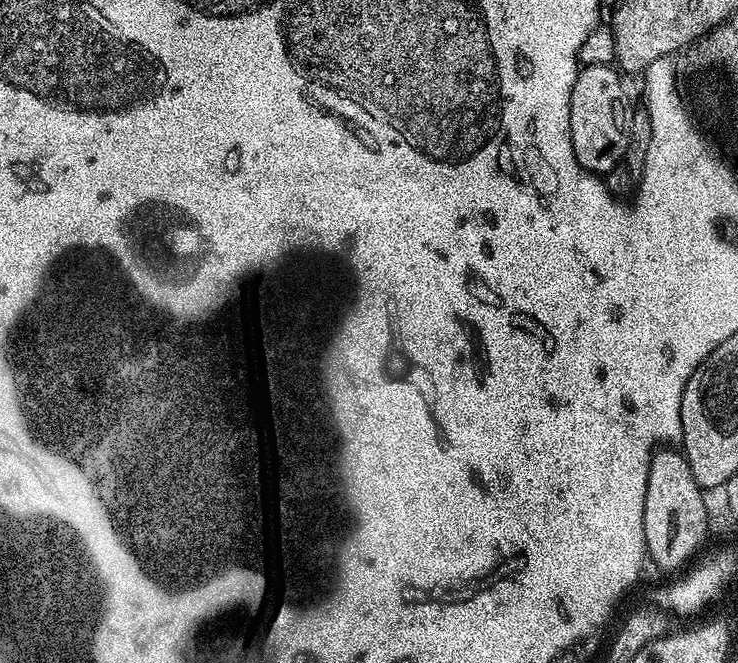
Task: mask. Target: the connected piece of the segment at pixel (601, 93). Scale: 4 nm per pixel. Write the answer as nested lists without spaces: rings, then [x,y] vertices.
[[[585,64],[577,71],[574,90],[570,94],[570,138],[575,148],[576,160],[580,163],[581,168],[593,174],[612,173],[614,166],[623,161],[624,152],[628,148],[628,124],[626,123],[626,116],[624,120],[624,84],[620,79],[622,79],[621,73],[612,64]]]

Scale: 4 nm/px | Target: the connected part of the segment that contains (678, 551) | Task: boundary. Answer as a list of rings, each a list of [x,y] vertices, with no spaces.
[[[664,446],[652,453],[646,478],[646,506],[642,510],[647,559],[651,563],[653,560],[658,567],[665,568],[668,572],[675,568],[683,569],[708,536],[708,504],[704,501],[705,493],[694,478],[683,451],[676,449],[675,452],[674,449],[672,446]]]

